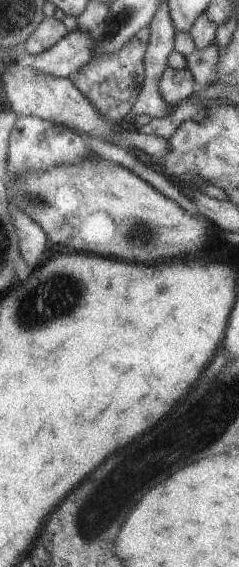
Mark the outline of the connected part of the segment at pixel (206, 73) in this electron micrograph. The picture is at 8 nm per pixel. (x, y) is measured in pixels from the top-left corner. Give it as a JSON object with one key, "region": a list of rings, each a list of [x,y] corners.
{"region":[[[212,42],[205,48],[194,48],[189,55],[185,55],[186,69],[193,77],[195,91],[205,90],[215,80],[214,66],[219,49]]]}

